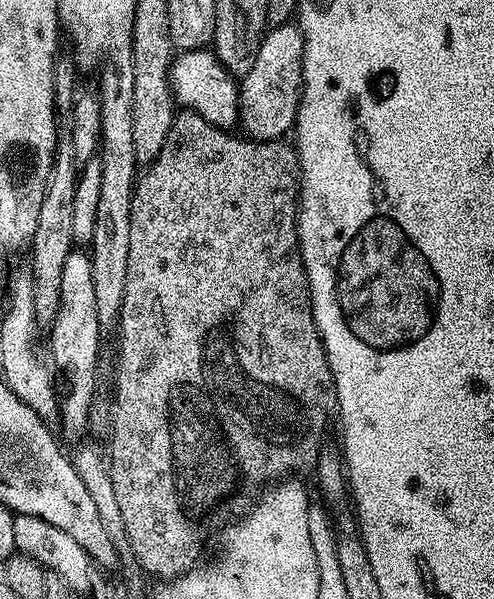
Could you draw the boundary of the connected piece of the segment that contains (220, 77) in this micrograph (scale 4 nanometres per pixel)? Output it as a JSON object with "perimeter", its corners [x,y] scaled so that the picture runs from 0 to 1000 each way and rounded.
{"perimeter":[[[385,80],[366,85],[348,102],[340,120],[348,139],[348,157],[366,182],[397,187],[417,204],[455,217],[480,212],[486,199],[486,144],[480,129],[470,127],[457,110],[421,80]]]}

